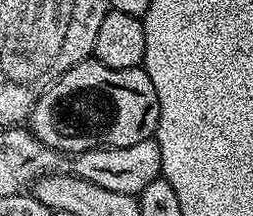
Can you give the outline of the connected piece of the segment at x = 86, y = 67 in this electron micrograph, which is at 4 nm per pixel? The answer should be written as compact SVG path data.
M90 57L42 90L27 123L39 142L72 157L97 147L126 147L152 139L157 134L158 121L159 97L144 66L120 71Z

